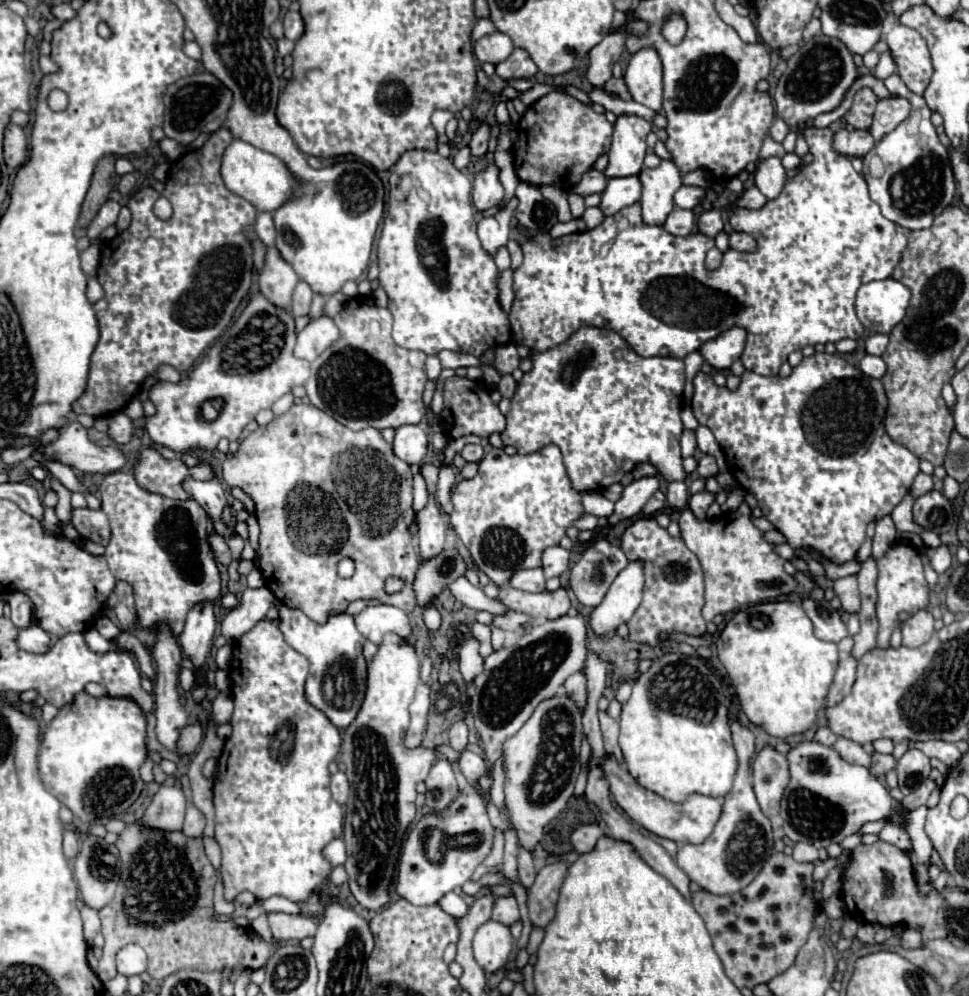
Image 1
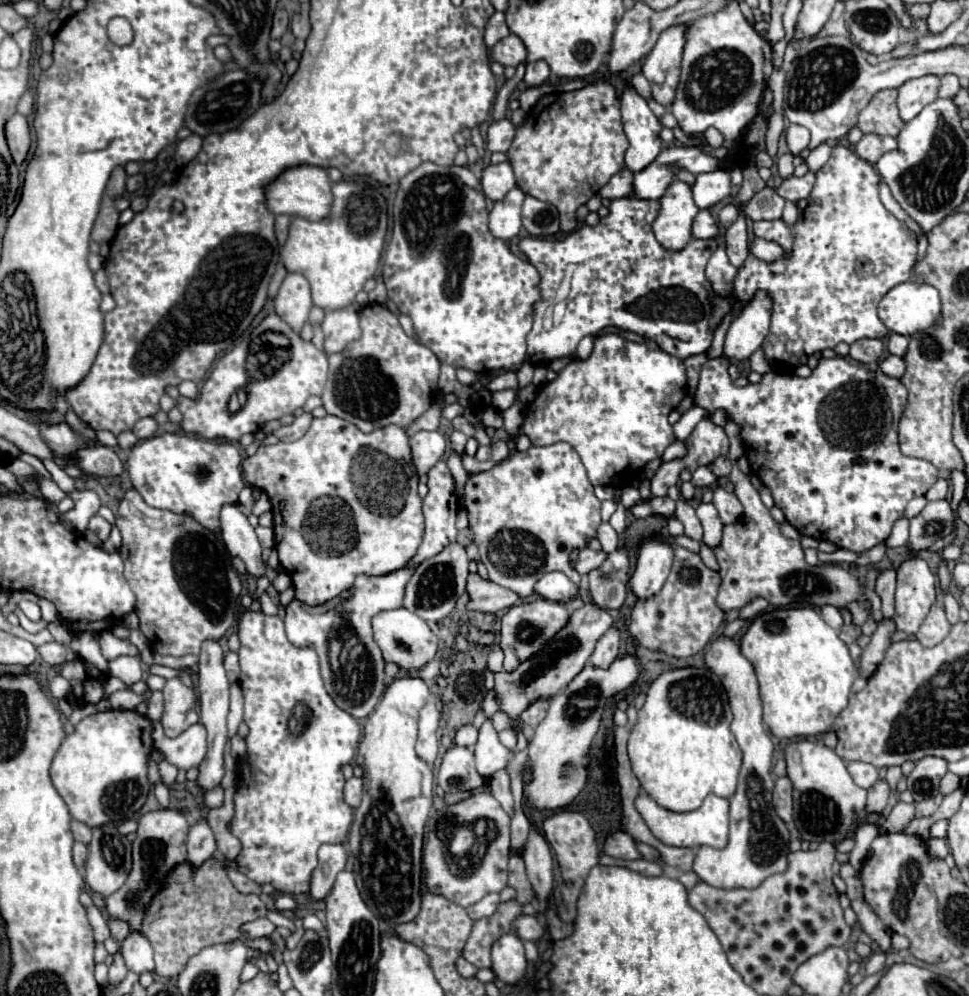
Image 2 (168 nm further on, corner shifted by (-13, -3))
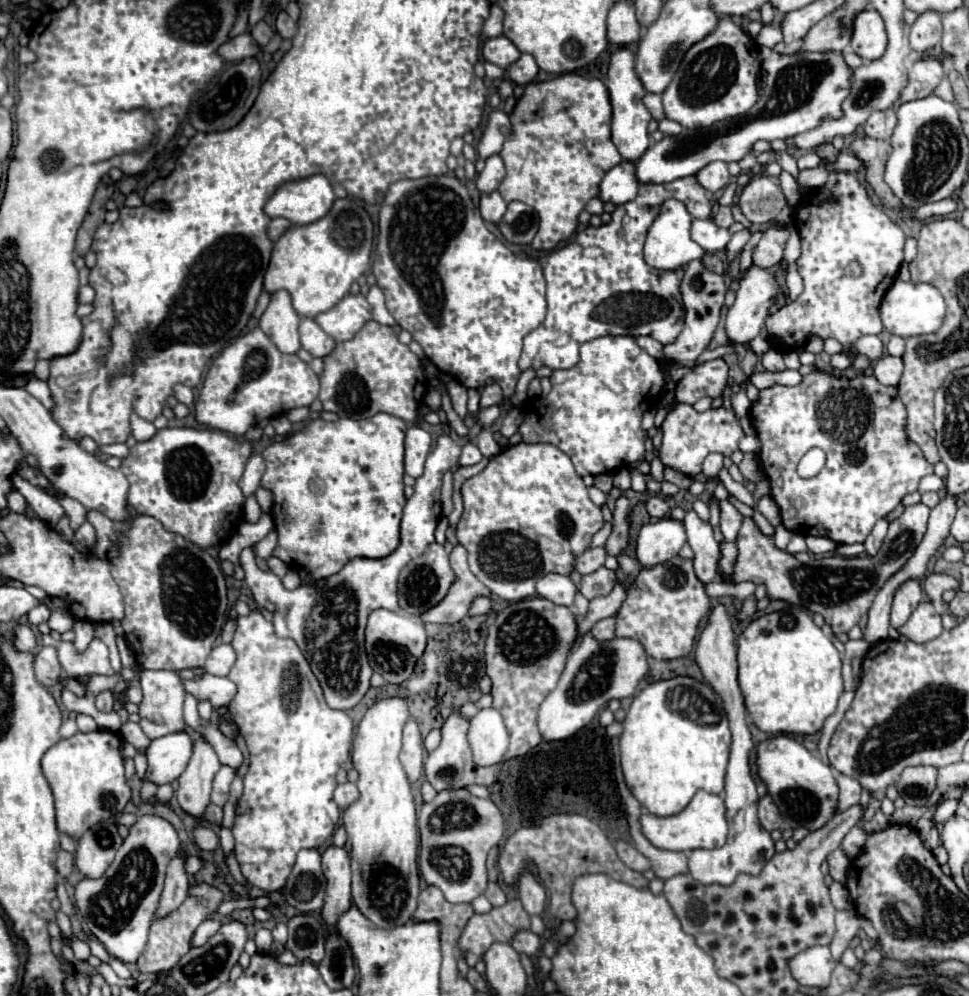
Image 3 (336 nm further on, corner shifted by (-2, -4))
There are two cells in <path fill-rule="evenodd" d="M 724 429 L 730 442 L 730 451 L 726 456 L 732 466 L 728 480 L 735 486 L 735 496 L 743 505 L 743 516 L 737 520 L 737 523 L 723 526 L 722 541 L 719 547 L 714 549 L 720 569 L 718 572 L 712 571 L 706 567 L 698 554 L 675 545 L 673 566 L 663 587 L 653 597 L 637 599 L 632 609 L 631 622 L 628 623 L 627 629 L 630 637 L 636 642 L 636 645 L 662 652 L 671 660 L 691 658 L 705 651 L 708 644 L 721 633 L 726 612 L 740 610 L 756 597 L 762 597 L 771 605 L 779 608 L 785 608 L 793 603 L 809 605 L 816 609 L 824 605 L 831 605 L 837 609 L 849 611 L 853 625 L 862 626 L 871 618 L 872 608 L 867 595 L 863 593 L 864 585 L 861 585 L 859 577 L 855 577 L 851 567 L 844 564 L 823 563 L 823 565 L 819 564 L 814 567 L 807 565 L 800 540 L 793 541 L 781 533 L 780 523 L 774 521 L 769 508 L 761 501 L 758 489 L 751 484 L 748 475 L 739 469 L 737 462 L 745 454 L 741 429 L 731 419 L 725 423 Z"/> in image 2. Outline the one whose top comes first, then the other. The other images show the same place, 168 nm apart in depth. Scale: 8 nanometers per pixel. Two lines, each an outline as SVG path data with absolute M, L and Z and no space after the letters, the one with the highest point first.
M731 419L725 423L724 429L730 442L730 451L726 456L732 466L728 480L735 486L735 496L743 505L743 516L737 523L723 526L722 541L714 549L721 576L716 598L718 607L724 612L740 610L756 597L762 597L779 608L793 603L816 609L831 605L849 611L853 625L862 626L871 618L872 608L867 595L863 593L864 585L861 585L859 577L855 577L851 567L844 564L807 565L800 540L793 541L781 533L780 523L774 521L769 508L761 501L758 489L751 484L748 475L739 469L737 462L745 454L741 429Z
M675 545L673 566L663 587L653 597L637 599L632 609L627 629L630 637L636 645L662 652L671 660L705 651L723 629L726 612L716 603L720 583L719 573L706 567L698 554Z

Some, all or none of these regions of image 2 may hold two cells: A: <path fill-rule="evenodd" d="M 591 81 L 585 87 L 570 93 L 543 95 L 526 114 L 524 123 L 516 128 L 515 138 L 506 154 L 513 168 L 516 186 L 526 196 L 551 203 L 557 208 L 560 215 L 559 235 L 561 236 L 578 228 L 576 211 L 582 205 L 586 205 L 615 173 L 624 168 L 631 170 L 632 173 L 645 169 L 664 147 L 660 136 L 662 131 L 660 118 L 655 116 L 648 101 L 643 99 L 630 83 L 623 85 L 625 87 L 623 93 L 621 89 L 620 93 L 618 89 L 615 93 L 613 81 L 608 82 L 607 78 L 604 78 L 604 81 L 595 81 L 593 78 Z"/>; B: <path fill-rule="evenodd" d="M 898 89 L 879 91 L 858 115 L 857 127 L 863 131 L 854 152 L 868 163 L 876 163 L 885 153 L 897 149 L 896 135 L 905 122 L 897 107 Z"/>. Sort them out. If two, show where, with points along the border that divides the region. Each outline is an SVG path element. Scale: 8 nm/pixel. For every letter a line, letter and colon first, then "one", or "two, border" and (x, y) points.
A: two, border (619, 93), (621, 124), (624, 135), (628, 140), (628, 146), (623, 157), (626, 167)
B: two, border (864, 134), (875, 133), (895, 137)

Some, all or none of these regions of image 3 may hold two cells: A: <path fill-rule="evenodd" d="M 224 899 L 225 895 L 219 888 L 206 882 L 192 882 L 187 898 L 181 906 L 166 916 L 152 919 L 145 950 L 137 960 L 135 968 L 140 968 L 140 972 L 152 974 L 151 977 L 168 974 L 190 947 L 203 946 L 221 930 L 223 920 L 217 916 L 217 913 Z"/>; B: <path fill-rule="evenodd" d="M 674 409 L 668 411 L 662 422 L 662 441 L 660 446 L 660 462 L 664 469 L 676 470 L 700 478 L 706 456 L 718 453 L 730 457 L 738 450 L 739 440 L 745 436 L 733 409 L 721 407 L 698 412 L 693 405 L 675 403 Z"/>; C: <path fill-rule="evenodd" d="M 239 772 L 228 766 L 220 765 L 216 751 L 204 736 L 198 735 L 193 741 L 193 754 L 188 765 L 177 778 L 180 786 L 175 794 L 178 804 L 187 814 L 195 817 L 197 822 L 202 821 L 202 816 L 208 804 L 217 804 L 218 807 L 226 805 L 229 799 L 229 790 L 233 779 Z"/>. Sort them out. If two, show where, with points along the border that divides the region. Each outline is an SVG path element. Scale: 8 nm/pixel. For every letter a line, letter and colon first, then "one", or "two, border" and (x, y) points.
A: two, border (216, 916), (206, 919), (196, 929), (191, 940), (193, 946)
B: one
C: two, border (221, 765), (212, 780), (211, 802)

